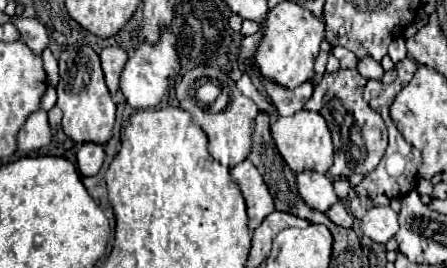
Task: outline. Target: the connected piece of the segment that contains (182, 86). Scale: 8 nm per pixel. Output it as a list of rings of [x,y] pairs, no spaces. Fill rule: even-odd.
[[[197,66],[197,68],[189,70],[189,72],[183,76],[183,80],[177,84],[175,90],[177,90],[177,100],[179,100],[181,108],[187,110],[187,112],[193,116],[193,120],[205,130],[205,134],[207,134],[207,138],[209,138],[209,152],[211,152],[211,156],[213,156],[215,160],[223,162],[223,152],[227,152],[227,156],[229,156],[229,168],[233,168],[233,164],[239,164],[241,160],[245,160],[245,158],[249,156],[249,152],[251,152],[251,134],[253,134],[253,130],[255,130],[255,118],[257,118],[257,114],[259,114],[259,108],[257,108],[257,104],[255,104],[251,98],[247,98],[247,96],[243,96],[243,94],[239,92],[239,88],[235,86],[235,82],[233,82],[225,72],[215,70],[215,68],[209,68],[209,66]],[[201,76],[215,76],[219,82],[223,82],[223,86],[229,86],[231,102],[229,102],[229,106],[227,106],[223,112],[219,112],[219,114],[209,114],[209,112],[205,112],[205,110],[197,104],[197,100],[195,100],[195,96],[193,96],[193,84],[195,84],[195,80],[201,78]]]

